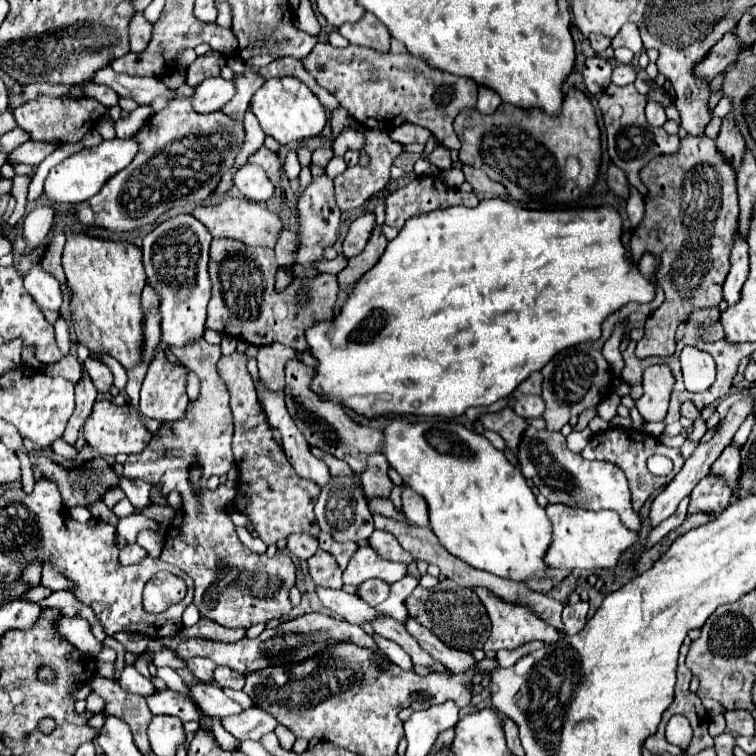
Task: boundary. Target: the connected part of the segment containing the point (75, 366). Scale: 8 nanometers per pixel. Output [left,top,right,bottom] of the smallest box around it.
[44,355,80,383]

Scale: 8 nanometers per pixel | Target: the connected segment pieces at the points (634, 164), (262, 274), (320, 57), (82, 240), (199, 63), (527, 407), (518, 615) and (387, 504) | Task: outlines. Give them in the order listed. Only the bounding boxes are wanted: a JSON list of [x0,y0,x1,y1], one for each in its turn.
[[598,83,680,199],[206,239,338,351],[302,43,478,151],[62,235,146,369],[186,51,224,87],[514,393,544,419],[474,589,560,651],[370,499,406,521]]

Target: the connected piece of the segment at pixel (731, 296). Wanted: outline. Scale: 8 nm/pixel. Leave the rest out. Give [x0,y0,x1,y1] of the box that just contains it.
[724,231,748,305]

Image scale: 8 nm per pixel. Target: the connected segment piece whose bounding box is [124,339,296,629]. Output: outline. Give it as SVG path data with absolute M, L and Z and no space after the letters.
M198 339L190 345L170 349L178 361L194 371L202 383L200 397L188 405L184 419L164 423L148 447L140 455L130 455L124 465L124 475L132 479L140 479L153 486L162 487L162 493L168 495L170 489L180 491L182 507L176 511L176 517L170 521L166 529L166 547L160 555L162 561L168 561L180 569L184 569L194 579L194 605L198 607L200 615L230 629L248 629L256 623L270 623L272 619L286 617L292 611L290 603L290 589L296 585L296 567L292 559L284 553L276 553L274 557L256 555L248 547L244 547L236 535L236 527L230 519L230 513L224 513L224 495L212 495L208 491L206 481L212 475L226 475L232 465L232 413L230 413L230 393L216 371L216 363L220 359L220 345L210 345L204 339Z

